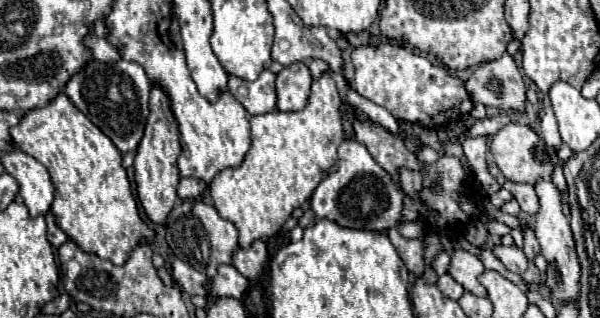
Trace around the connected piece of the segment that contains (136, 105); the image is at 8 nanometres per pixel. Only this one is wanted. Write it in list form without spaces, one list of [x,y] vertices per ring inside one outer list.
[[[89,60],[77,74],[69,78],[63,90],[71,102],[117,146],[121,154],[137,150],[147,124],[151,90],[151,82],[137,62]]]

